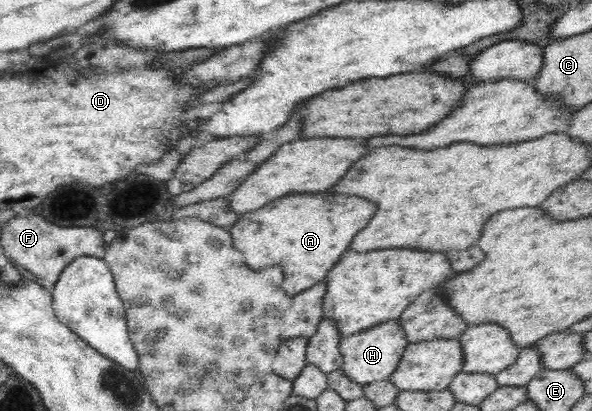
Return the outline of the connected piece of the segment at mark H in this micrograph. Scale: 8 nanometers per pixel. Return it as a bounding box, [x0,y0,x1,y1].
[339,318,407,384]

